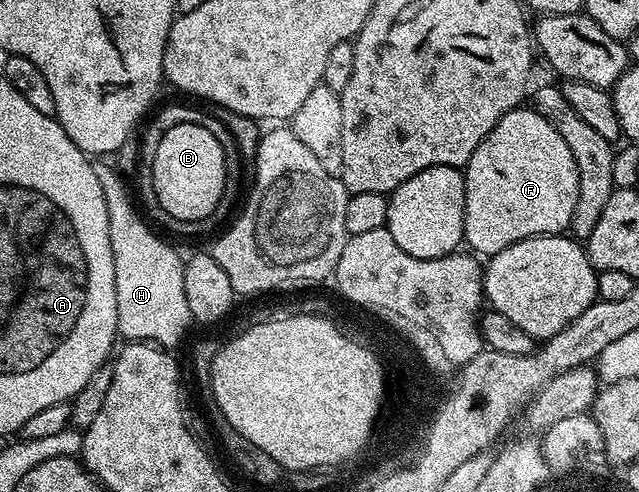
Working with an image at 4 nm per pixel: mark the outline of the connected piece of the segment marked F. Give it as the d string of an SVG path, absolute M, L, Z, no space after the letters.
M520 107L509 111L481 139L477 151L467 160L463 169L465 179L465 223L463 239L472 254L484 253L490 259L496 253L505 251L518 241L530 237L563 235L570 230L573 207L577 207L577 163L573 163L573 151L565 144L565 139L557 135L553 123L545 119L537 110Z

